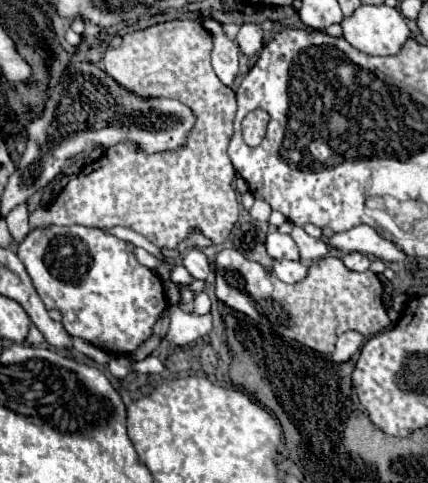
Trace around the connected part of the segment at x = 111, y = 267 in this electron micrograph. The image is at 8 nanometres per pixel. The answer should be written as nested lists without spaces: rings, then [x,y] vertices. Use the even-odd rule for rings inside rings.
[[[85,225],[37,227],[17,245],[17,255],[45,307],[61,311],[65,331],[107,353],[121,355],[137,349],[151,337],[155,319],[167,307],[161,279],[135,259],[125,241],[101,229]]]

